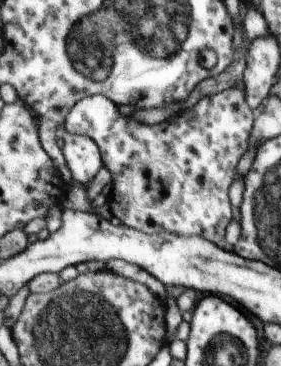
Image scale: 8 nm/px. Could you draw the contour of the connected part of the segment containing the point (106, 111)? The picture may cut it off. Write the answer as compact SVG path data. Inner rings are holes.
M234 87L198 101L190 111L144 127L122 117L118 105L104 95L78 101L66 115L64 129L70 135L90 137L102 153L102 165L110 171L114 189L108 197L112 215L130 229L148 235L172 233L180 237L204 237L218 243L224 227L234 217L228 207L236 165L246 151L252 111L244 91Z

